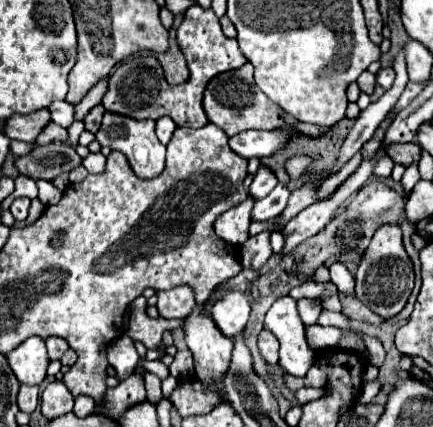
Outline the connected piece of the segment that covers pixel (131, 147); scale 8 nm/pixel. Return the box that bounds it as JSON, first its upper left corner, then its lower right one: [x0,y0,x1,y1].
[96,112,166,180]

